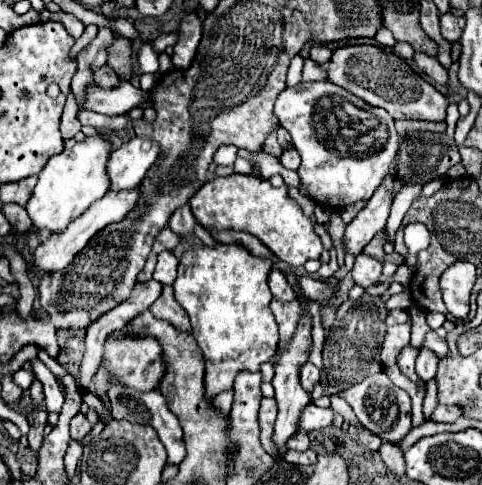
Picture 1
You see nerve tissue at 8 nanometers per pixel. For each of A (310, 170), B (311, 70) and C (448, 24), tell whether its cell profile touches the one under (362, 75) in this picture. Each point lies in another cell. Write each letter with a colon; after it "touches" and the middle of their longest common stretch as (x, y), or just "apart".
A: touches (361, 98)
B: touches (323, 70)
C: apart

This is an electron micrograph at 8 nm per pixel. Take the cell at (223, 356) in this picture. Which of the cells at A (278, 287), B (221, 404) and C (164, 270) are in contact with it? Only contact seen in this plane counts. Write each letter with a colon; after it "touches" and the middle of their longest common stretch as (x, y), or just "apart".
A: touches (267, 283)
B: touches (222, 391)
C: touches (176, 272)

